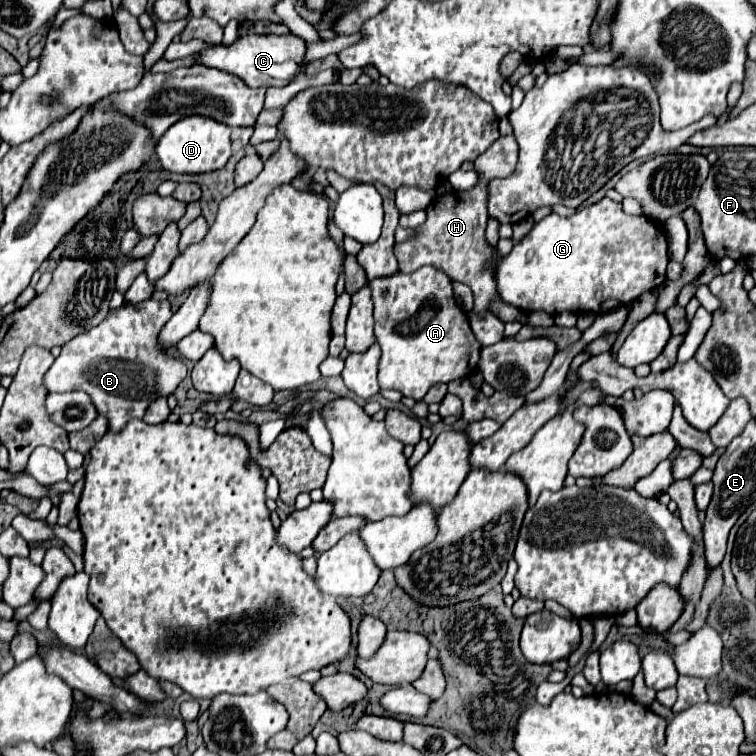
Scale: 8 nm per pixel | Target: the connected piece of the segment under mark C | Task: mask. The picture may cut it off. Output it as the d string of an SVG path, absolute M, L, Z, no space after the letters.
M294 34L286 36L244 36L230 46L214 46L210 50L200 52L200 64L210 68L218 68L242 78L251 88L282 87L306 66L306 42Z

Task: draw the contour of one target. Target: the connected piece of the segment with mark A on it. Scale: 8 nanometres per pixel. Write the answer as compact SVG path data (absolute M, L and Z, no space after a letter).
M424 266L410 274L394 272L390 278L374 278L368 286L374 300L374 336L382 348L378 370L382 390L400 390L408 398L422 400L434 384L470 376L476 370L482 346L454 300L446 272Z

